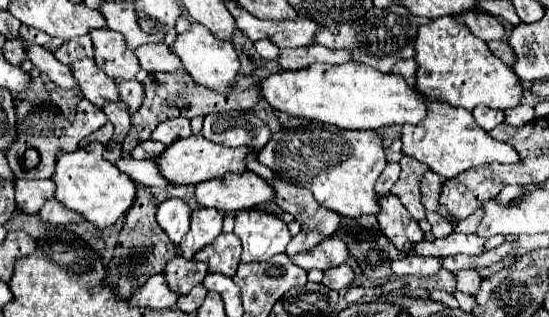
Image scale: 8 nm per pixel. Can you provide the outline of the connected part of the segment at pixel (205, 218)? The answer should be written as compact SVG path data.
M205 207L199 211L193 211L191 213L191 229L179 243L181 257L191 261L193 255L197 251L201 251L205 245L213 243L221 231L223 231L223 213L221 211L205 209Z

